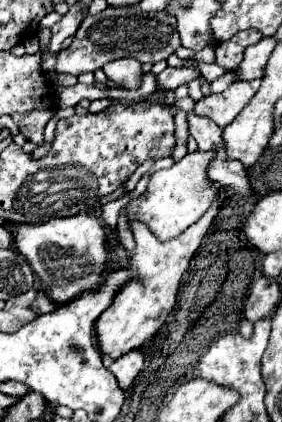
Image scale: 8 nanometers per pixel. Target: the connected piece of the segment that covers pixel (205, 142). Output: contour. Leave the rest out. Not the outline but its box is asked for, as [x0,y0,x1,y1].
[188,110,222,150]

